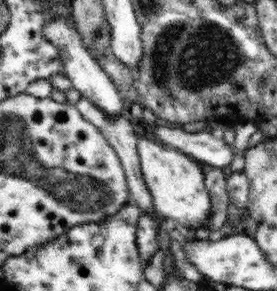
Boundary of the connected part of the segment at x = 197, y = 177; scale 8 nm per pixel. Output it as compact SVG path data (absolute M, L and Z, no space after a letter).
M136 134L137 152L141 170L148 191L151 193L153 208L165 219L173 218L184 227L206 229L211 201L204 183L205 167L183 151L149 138L145 134Z

